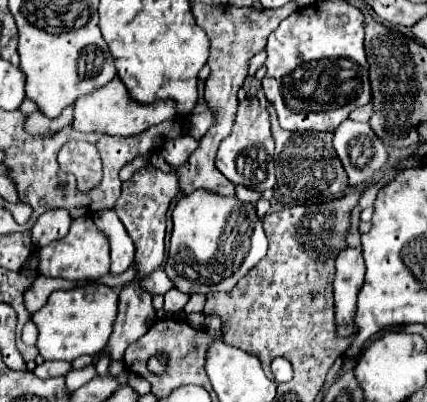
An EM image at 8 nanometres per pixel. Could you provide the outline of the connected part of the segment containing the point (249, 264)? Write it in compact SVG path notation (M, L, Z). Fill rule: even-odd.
M197 190L197 194L187 194L177 202L172 221L169 254L163 270L175 288L189 296L219 290L229 292L267 254L267 238L255 206L241 202L237 196L221 198L219 194Z

